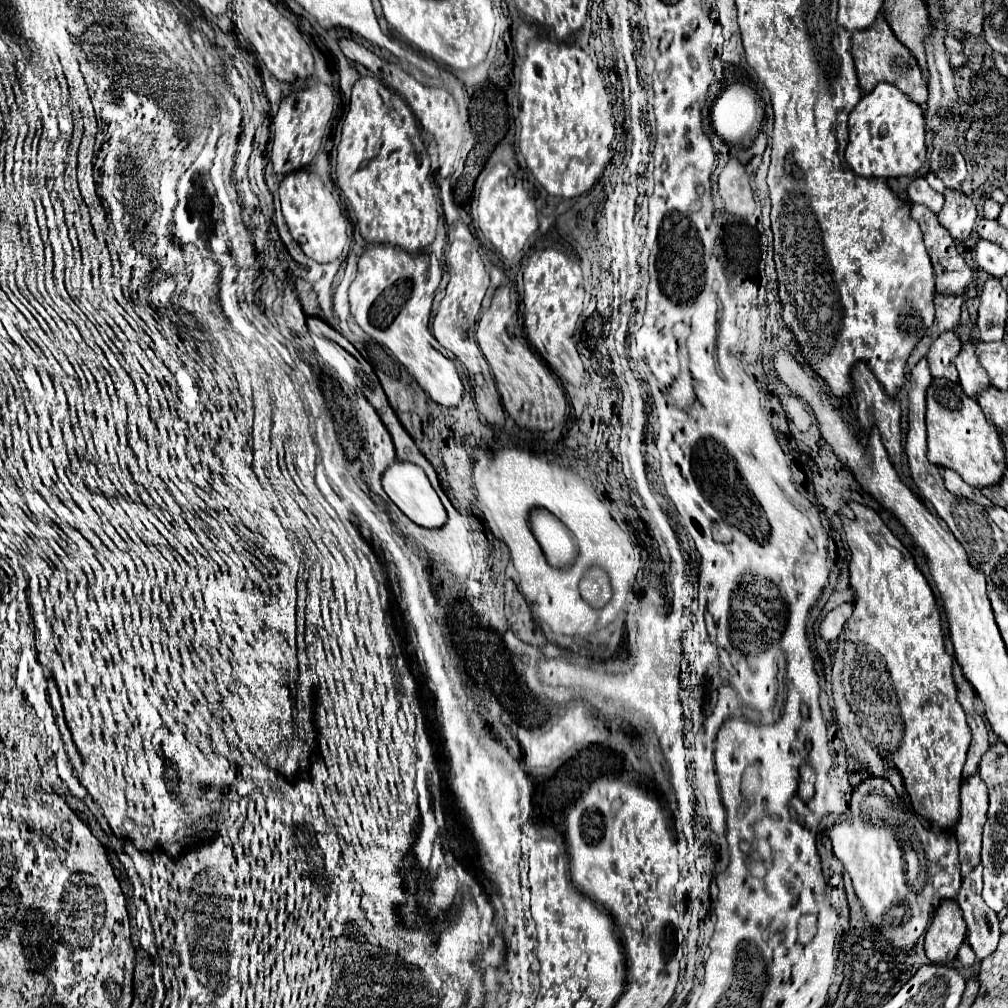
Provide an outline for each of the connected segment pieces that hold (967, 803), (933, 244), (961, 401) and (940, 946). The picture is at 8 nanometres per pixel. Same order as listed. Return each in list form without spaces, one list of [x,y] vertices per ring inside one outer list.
[[[978,771],[972,777],[962,779],[960,787],[960,823],[956,827],[958,839],[958,855],[962,863],[962,875],[970,873],[980,863],[980,843],[982,843],[982,827],[986,823],[988,811],[988,791],[984,781],[978,777]]]
[[[910,205],[910,215],[918,221],[926,251],[932,259],[936,273],[936,291],[938,293],[962,293],[972,283],[972,269],[966,265],[964,257],[956,251],[956,245],[946,229],[936,219],[936,213],[930,213],[924,205]]]
[[[934,379],[926,393],[926,427],[928,427],[928,459],[938,467],[956,471],[968,485],[982,489],[1002,479],[1006,469],[1006,453],[998,429],[986,419],[976,399],[966,397],[958,383]]]
[[[954,899],[942,901],[932,917],[930,927],[926,929],[924,937],[926,957],[936,965],[954,961],[960,945],[964,943],[964,937],[966,923],[960,905]]]

